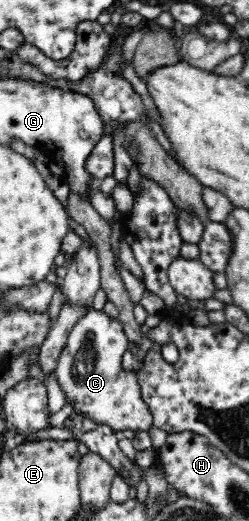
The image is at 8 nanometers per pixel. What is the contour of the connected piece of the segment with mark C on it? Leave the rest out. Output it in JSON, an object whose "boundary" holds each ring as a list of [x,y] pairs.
{"boundary":[[[90,309],[68,333],[66,345],[54,369],[66,403],[72,404],[73,411],[78,410],[94,422],[110,426],[119,434],[126,429],[147,432],[153,425],[152,414],[141,398],[137,372],[121,364],[128,344],[127,335],[118,318],[108,316],[104,310]]]}

